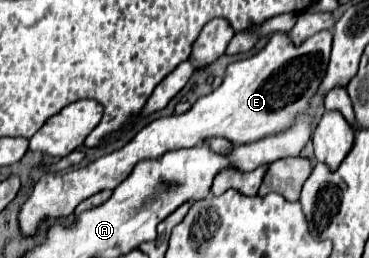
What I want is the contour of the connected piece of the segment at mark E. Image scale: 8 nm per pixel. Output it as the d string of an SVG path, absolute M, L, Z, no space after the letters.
M320 31L298 47L286 37L286 33L274 33L262 51L248 59L230 63L226 67L222 85L210 95L200 97L190 107L190 111L150 121L122 149L102 155L86 167L74 169L66 175L48 173L42 177L20 209L19 224L22 233L33 235L44 219L68 217L70 213L74 213L78 203L88 199L90 195L102 189L116 189L130 175L130 169L134 169L134 165L140 161L158 159L162 157L162 153L174 149L194 147L208 137L224 137L240 145L254 143L268 135L278 135L282 133L282 129L290 129L290 123L294 123L312 107L314 93L318 93L322 75L326 75L330 47L330 31Z

